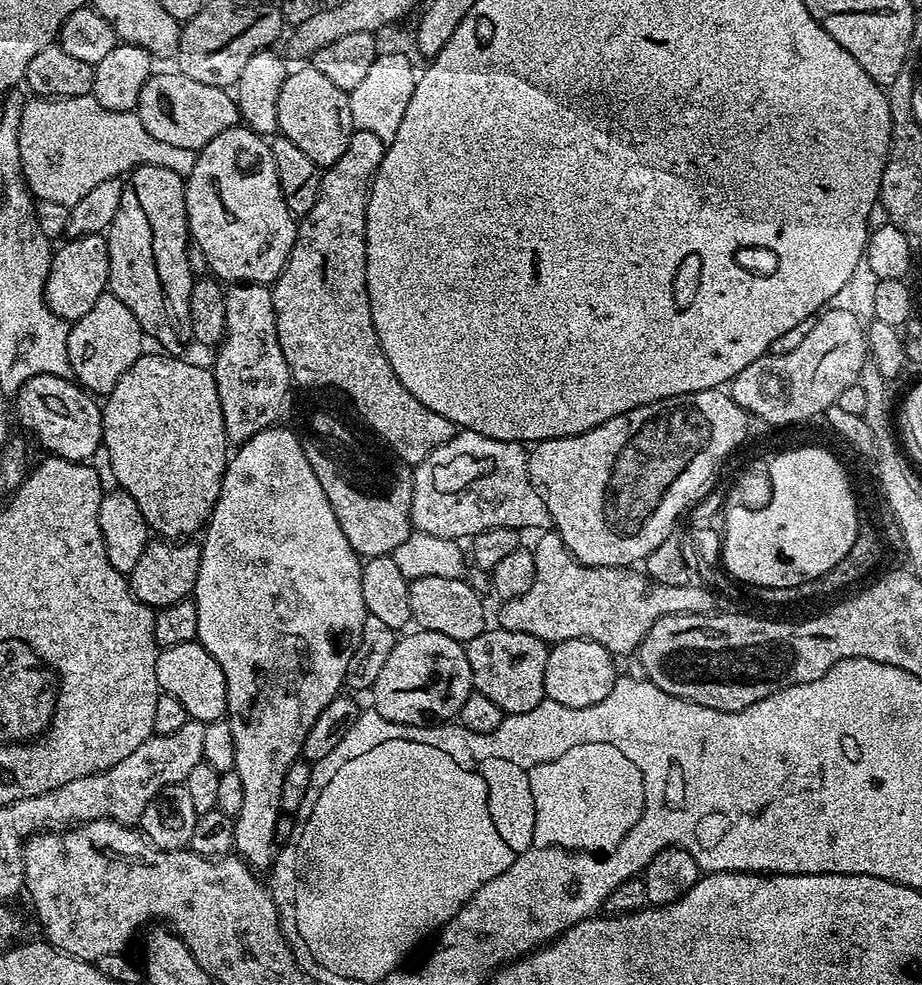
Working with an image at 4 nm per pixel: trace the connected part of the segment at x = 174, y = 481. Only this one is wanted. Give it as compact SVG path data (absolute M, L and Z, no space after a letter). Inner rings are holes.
M145 354L118 378L118 386L103 401L104 442L103 451L114 466L117 485L142 510L149 529L165 540L183 541L201 531L207 525L210 514L218 502L222 490L222 478L228 465L230 441L226 434L226 422L222 418L222 402L218 398L218 386L211 371L200 364L191 364L172 354L151 356Z

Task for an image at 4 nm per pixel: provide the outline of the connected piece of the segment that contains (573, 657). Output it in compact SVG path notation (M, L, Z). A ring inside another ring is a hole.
M574 638L553 644L549 647L546 658L545 697L567 708L594 706L602 702L602 698L606 698L610 690L614 690L618 675L615 662L617 663L613 653L608 652L606 646L598 646L598 642Z

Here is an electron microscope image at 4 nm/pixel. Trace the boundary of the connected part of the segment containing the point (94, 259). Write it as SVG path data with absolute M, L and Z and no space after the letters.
M104 234L77 236L65 239L59 247L52 254L44 287L44 300L48 304L48 309L58 314L58 318L75 322L82 318L82 314L88 313L93 308L94 302L102 298L102 294L108 287L110 274L108 238Z

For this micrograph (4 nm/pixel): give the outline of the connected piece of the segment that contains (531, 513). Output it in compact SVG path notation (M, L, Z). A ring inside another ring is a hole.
M457 431L412 473L410 514L417 532L463 541L482 530L506 526L517 530L552 528L550 510L528 477L529 449L515 440L495 440L477 432Z

